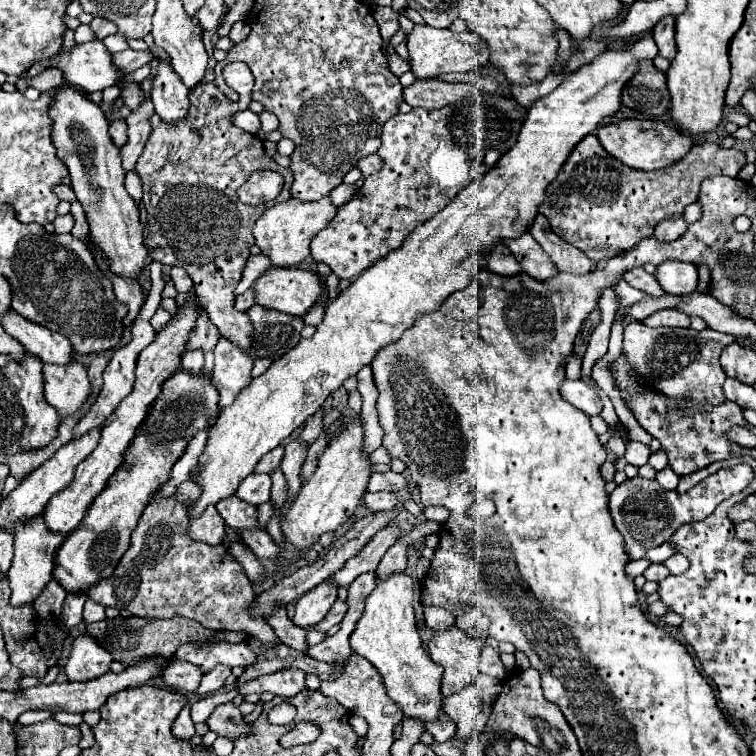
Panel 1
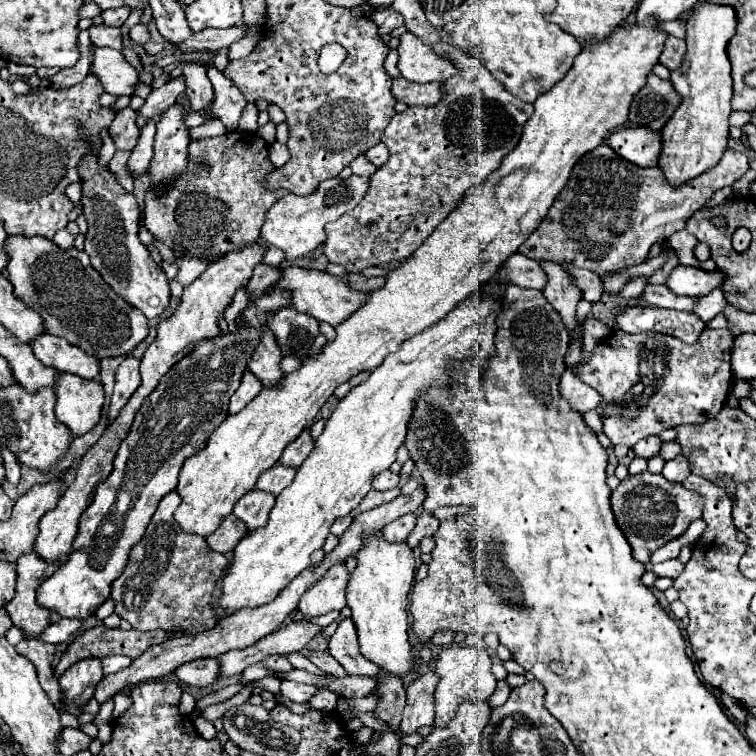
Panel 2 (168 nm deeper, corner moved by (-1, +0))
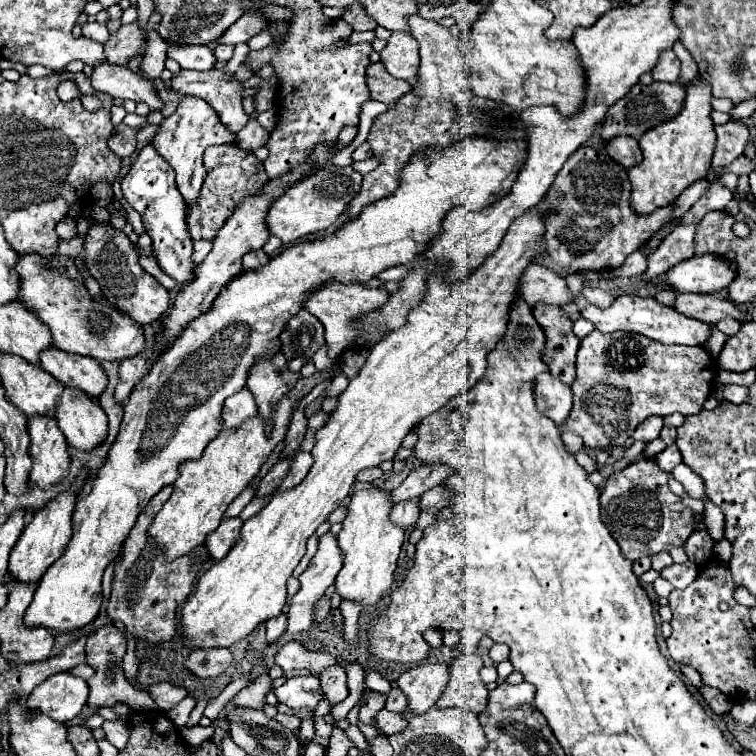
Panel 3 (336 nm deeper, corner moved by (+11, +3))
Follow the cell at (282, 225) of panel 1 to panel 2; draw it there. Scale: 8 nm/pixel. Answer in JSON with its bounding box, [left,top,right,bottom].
[260,175,370,259]

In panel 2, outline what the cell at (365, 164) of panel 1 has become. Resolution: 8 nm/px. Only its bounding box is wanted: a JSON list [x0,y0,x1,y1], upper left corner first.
[366,143,388,167]

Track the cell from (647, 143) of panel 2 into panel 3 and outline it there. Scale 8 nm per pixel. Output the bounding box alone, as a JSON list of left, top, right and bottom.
[606,136,642,168]

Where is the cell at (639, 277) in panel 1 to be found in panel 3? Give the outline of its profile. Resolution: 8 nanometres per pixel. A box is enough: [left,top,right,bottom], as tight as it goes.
[674,294,742,324]

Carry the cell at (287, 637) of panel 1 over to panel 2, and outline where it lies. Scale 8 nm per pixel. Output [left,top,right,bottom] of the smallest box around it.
[306,651,348,679]

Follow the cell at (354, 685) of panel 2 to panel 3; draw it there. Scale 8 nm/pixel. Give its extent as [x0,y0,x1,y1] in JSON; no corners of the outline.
[358,688,386,726]

